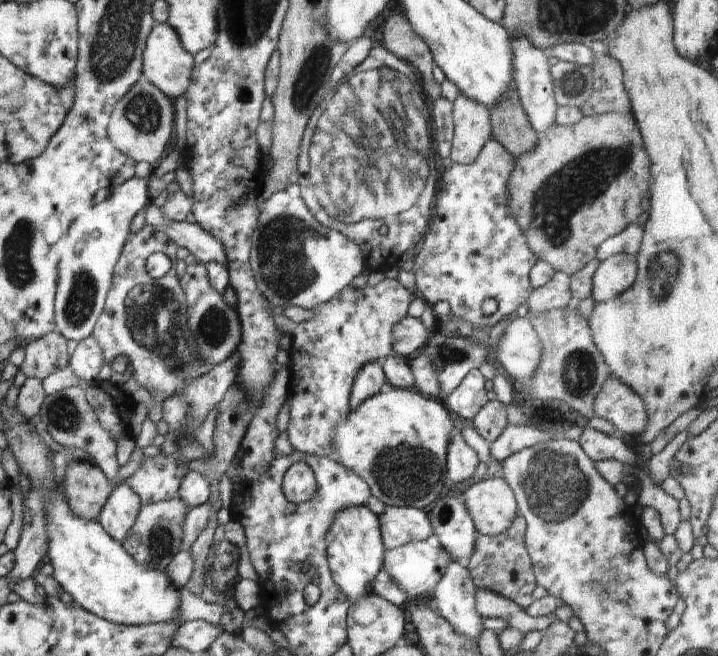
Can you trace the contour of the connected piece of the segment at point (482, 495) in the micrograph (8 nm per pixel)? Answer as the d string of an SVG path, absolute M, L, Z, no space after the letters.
M499 474L494 478L482 479L460 493L476 531L480 535L498 536L510 528L518 515L515 492Z

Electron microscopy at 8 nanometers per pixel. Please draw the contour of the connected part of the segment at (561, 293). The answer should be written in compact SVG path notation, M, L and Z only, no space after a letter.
M555 271L554 276L540 288L533 289L525 302L528 306L528 317L534 318L540 312L566 308L570 302L570 276Z

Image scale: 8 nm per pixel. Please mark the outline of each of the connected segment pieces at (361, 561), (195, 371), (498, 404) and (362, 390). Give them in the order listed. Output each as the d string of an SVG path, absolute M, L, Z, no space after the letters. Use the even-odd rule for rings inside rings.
M367 505L348 507L338 512L326 534L326 558L334 582L349 602L356 602L372 593L372 582L382 570L384 554L386 548L382 544L378 515L372 513Z
M144 224L144 228L140 232L130 232L128 240L124 242L120 258L114 266L112 284L106 294L104 310L98 316L91 334L91 337L102 348L104 362L126 358L132 368L132 378L138 385L144 387L156 402L164 402L171 396L177 395L178 392L182 392L183 388L209 372L214 366L206 364L201 359L194 336L191 335L190 327L187 324L187 302L179 283L178 272L176 272L176 264L178 264L176 250L177 246L173 240L170 240L164 232L154 230L148 224ZM154 252L166 254L171 262L170 270L157 279L152 278L146 270L146 260Z
M491 396L476 413L476 416L470 420L470 424L476 429L476 432L489 443L494 442L508 425L504 406L504 403Z
M381 361L365 364L353 382L350 410L353 411L355 408L358 408L364 400L368 400L368 398L372 398L372 396L378 394L380 391L385 392L388 389L387 378L384 376Z

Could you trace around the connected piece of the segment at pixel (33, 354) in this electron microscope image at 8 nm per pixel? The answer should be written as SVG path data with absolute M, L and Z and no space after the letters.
M57 330L45 334L42 338L38 338L38 340L32 341L25 346L24 350L25 358L20 367L26 378L36 378L42 381L46 376L50 376L52 372L69 366L68 341Z

